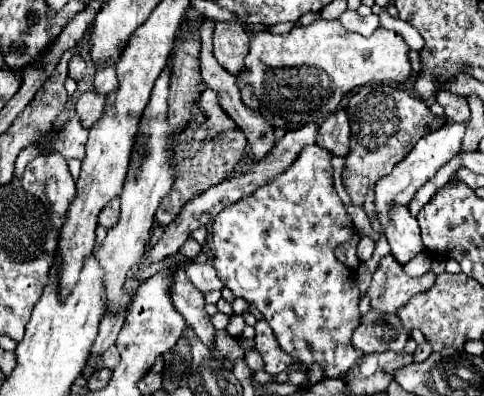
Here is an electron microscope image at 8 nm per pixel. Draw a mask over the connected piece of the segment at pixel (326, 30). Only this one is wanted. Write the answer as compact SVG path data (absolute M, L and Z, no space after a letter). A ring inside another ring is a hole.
M318 18L310 26L294 26L288 34L276 36L256 32L250 38L250 52L244 70L236 76L240 88L252 86L260 106L272 116L284 118L292 128L308 122L320 124L336 112L340 100L364 84L400 84L410 78L408 44L392 30L378 28L370 38L348 32L336 20Z

